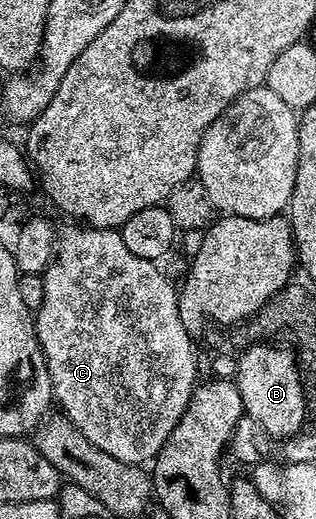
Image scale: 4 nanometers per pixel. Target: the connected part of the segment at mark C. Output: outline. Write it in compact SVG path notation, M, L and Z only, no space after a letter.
M77 228L81 229L65 229L62 233L60 230L55 241L55 256L43 274L43 303L35 311L37 338L45 356L47 371L51 375L53 395L56 404L61 404L60 412L73 422L76 429L83 431L83 435L87 435L87 439L95 443L99 451L107 451L107 455L111 455L111 459L119 459L119 463L144 466L152 462L163 443L167 443L175 423L179 423L183 411L193 398L193 390L199 381L197 353L193 350L194 338L187 331L187 327L183 327L183 319L179 319L178 290L157 270L158 266L154 262L139 259L139 255L131 255L131 251L123 247L123 239L118 230Z

